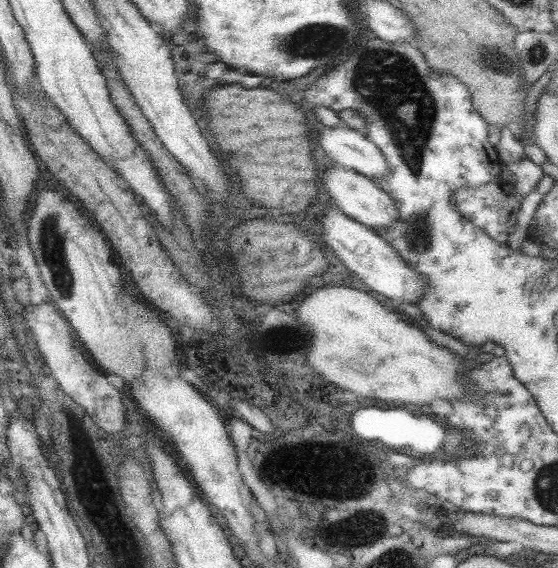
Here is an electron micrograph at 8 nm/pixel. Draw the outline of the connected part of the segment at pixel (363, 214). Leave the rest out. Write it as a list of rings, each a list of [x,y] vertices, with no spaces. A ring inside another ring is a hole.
[[[337,166],[326,168],[322,175],[320,186],[333,200],[333,206],[351,220],[376,231],[397,220],[397,207],[393,199],[385,191],[380,190],[373,180]]]

